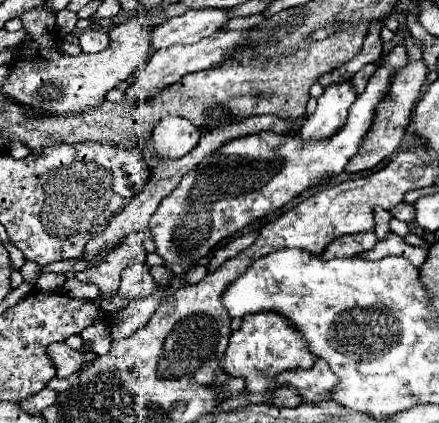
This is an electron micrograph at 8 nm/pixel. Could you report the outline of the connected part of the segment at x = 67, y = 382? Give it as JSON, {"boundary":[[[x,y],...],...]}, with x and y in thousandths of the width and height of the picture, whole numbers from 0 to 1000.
{"boundary":[[[207,853],[205,858],[196,858],[187,865],[187,872],[178,877],[178,882],[169,882],[169,887],[159,887],[159,891],[150,891],[150,896],[137,896],[137,891],[123,891],[114,905],[109,905],[109,915],[114,920],[123,920],[123,924],[146,924],[146,920],[159,920],[173,901],[178,901],[178,887],[196,872],[196,868],[205,868],[205,863],[212,863],[214,853]]]}

